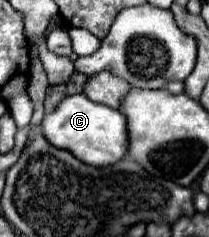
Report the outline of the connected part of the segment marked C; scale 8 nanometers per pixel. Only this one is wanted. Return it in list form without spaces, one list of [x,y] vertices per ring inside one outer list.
[[[85,94],[63,98],[53,112],[45,112],[41,134],[47,138],[47,142],[51,142],[51,146],[59,146],[61,150],[75,154],[75,158],[89,166],[111,166],[127,152],[125,116],[115,108],[89,100]]]

